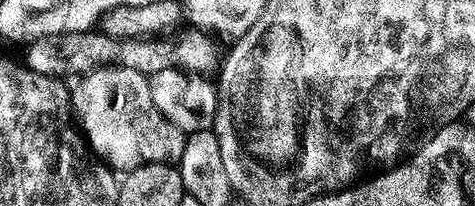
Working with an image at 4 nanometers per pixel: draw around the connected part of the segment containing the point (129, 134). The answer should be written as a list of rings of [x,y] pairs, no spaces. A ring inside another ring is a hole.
[[[101,66],[98,70],[91,71],[90,74],[82,75],[76,82],[79,83],[71,90],[71,108],[81,127],[82,137],[96,159],[102,160],[115,172],[128,172],[145,162],[179,163],[185,152],[187,134],[160,112],[153,100],[151,80],[148,75],[125,66]],[[113,76],[117,78],[117,82],[115,82],[117,90],[111,90]],[[133,76],[141,76],[139,78],[141,90],[133,90]]]

